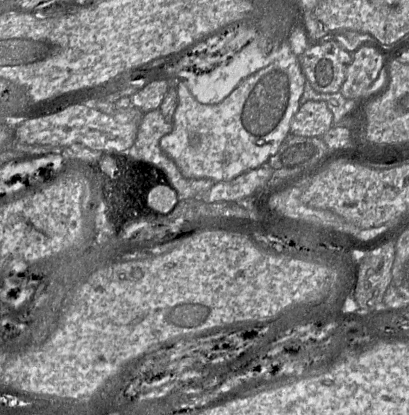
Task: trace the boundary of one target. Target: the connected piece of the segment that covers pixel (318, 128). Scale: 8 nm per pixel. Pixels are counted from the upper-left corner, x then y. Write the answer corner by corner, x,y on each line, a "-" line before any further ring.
307,101
292,118
290,133
304,137
321,137
333,126
333,114
324,101

